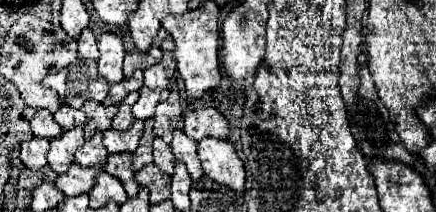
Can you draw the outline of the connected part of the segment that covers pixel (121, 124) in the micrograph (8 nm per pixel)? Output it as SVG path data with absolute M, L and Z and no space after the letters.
M134 91L134 93L128 93L128 95L124 97L124 101L118 103L118 113L116 113L114 119L112 119L112 127L114 127L114 129L128 129L128 127L130 127L130 123L132 123L132 119L134 119L130 107L134 105L136 99L138 99L138 93Z

